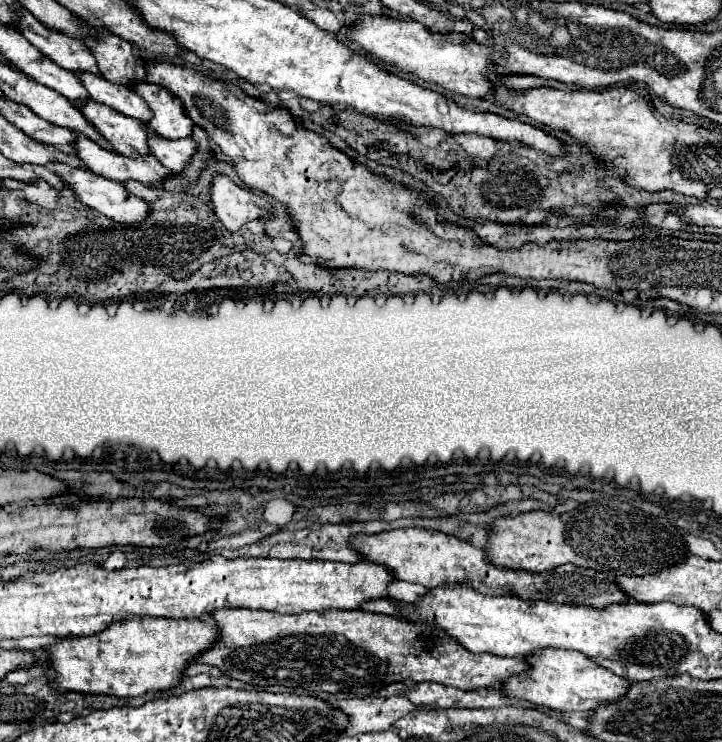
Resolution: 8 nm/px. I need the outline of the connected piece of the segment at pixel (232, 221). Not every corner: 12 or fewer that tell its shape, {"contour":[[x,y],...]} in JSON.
{"contour":[[226,176],[214,178],[212,204],[230,232],[272,216],[266,196]]}

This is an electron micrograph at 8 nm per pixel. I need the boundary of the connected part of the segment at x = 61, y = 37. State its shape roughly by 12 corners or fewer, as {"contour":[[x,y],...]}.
{"contour":[[26,10],[20,30],[32,46],[70,72],[100,74],[80,40],[48,30]]}

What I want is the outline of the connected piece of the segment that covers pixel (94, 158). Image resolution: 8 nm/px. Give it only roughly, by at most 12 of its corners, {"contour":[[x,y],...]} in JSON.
{"contour":[[88,142],[76,152],[94,174],[142,184],[174,176],[154,156],[126,158]]}

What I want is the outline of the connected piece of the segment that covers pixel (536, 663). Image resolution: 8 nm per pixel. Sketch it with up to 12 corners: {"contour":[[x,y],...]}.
{"contour":[[580,652],[528,654],[502,694],[552,710],[590,712],[628,680]]}

